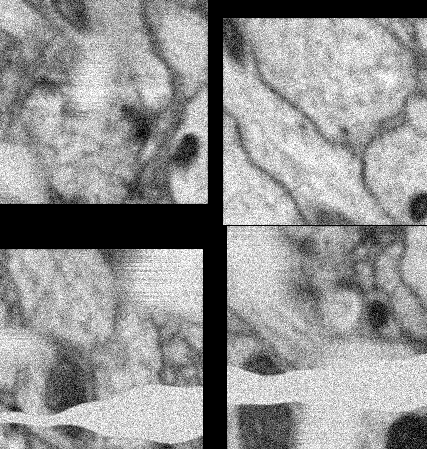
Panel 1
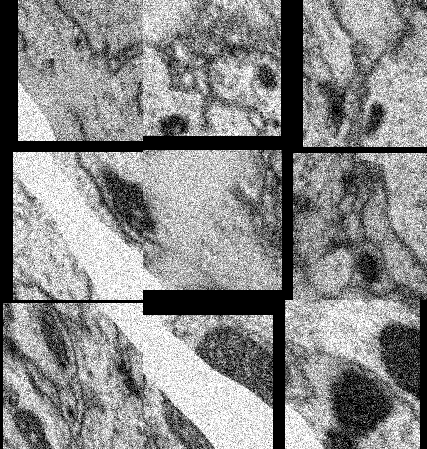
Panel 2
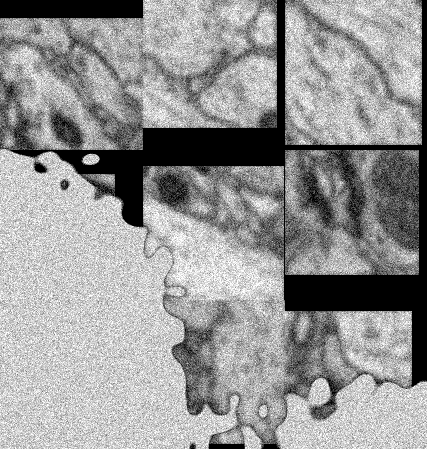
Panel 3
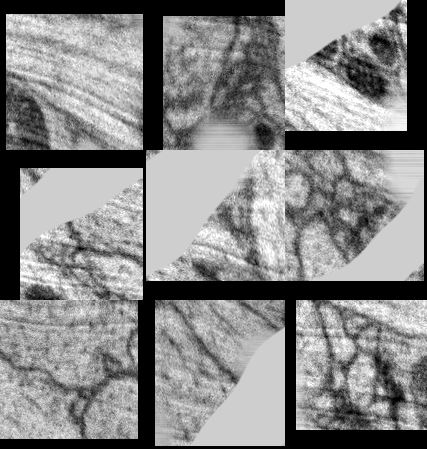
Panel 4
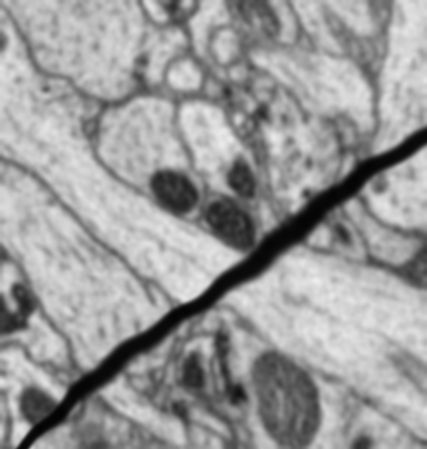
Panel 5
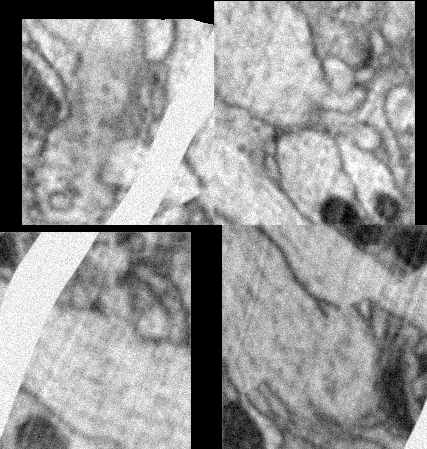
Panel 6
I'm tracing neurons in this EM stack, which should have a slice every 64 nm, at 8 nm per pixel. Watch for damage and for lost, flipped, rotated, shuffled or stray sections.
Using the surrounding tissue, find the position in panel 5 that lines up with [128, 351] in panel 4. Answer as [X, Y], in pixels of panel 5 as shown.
[162, 72]

